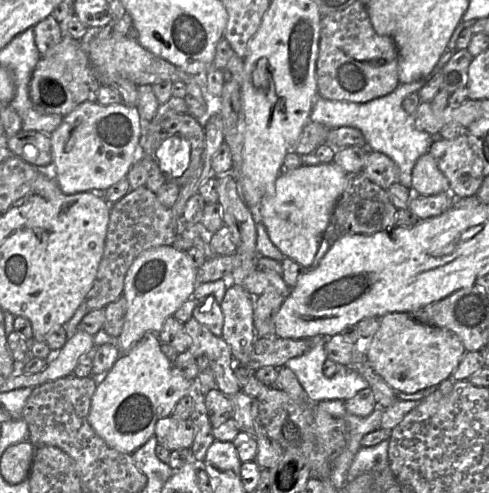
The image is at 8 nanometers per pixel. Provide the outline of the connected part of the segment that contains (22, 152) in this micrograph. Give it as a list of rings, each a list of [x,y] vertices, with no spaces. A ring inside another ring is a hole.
[[[19,131],[8,138],[8,148],[14,156],[35,166],[52,162],[50,135],[37,131]]]

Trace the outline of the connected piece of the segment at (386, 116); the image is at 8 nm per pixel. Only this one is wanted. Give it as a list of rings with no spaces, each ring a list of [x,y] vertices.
[[[456,42],[450,49],[446,49],[430,75],[422,80],[399,84],[390,94],[373,99],[366,103],[327,100],[318,97],[313,105],[310,122],[322,124],[330,129],[340,127],[353,127],[359,129],[364,135],[366,148],[385,154],[398,166],[400,172],[399,183],[411,189],[412,171],[418,159],[428,152],[437,135],[416,128],[413,115],[409,115],[403,108],[404,99],[414,92],[418,92],[425,83],[436,73],[442,71],[456,51]]]

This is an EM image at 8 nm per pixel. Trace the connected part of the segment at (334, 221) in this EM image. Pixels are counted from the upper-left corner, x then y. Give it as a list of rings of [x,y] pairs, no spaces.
[[[363,171],[347,174],[346,187],[338,199],[330,222],[323,234],[319,249],[312,265],[304,269],[316,269],[330,247],[346,235],[371,235],[396,227],[398,209],[392,204],[387,190],[372,182]]]

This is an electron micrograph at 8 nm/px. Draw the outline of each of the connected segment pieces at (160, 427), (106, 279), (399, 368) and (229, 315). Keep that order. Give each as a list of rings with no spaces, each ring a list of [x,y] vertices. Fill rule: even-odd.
[[[171,415],[156,423],[154,437],[158,445],[170,451],[190,449],[195,437],[195,425],[190,419],[178,420]]]
[[[145,186],[130,191],[114,203],[110,211],[105,247],[95,281],[85,298],[89,311],[105,308],[123,294],[126,273],[133,261],[145,250],[172,245],[176,238],[171,209],[163,206],[156,194]]]
[[[389,313],[379,321],[379,328],[368,342],[361,346],[365,351],[365,358],[385,382],[395,391],[407,394],[427,389],[451,378],[459,366],[466,349],[460,338],[453,332],[440,327],[417,321],[409,313]]]
[[[233,285],[220,306],[224,316],[221,337],[230,346],[233,358],[249,365],[254,343],[259,339],[254,325],[255,298],[242,285]]]

